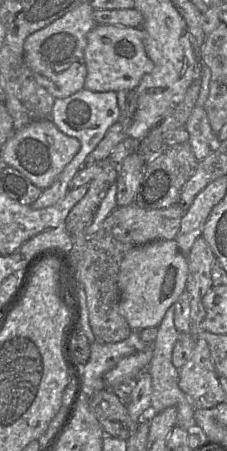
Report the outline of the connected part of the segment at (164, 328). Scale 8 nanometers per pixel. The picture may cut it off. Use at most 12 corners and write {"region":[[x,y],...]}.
{"region":[[174,304],[157,327],[152,378],[153,417],[176,407],[176,425],[198,432],[195,407],[179,388],[172,363],[178,337]]}

